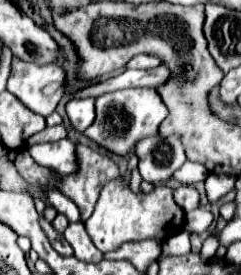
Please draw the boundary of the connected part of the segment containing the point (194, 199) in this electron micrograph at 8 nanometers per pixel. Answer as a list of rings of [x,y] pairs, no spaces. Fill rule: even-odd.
[[[179,185],[175,189],[175,201],[183,211],[193,211],[199,205],[199,193],[193,185]]]

